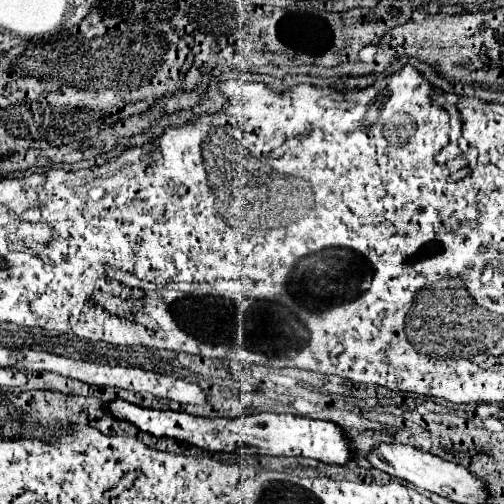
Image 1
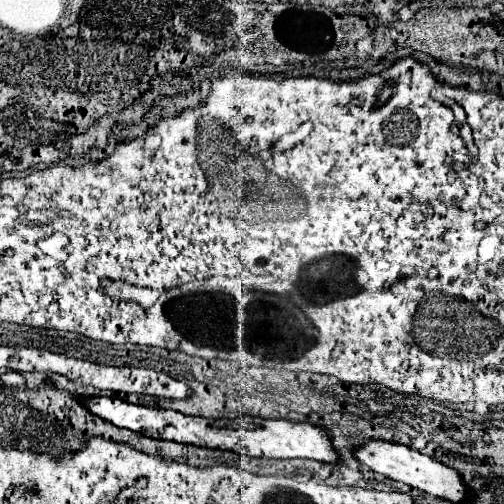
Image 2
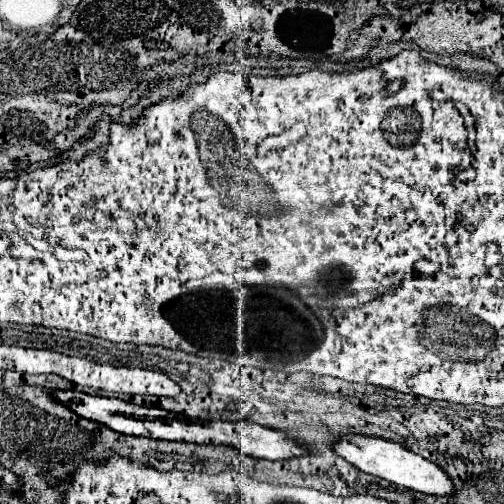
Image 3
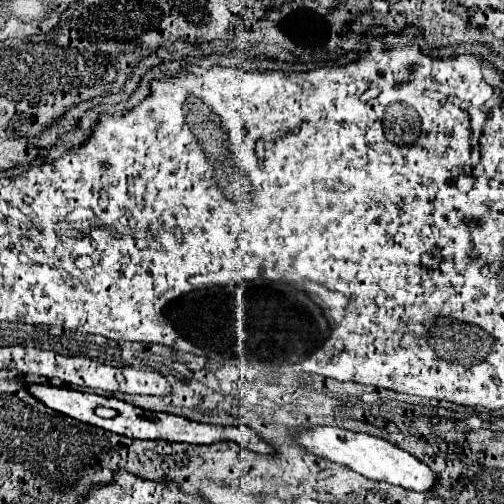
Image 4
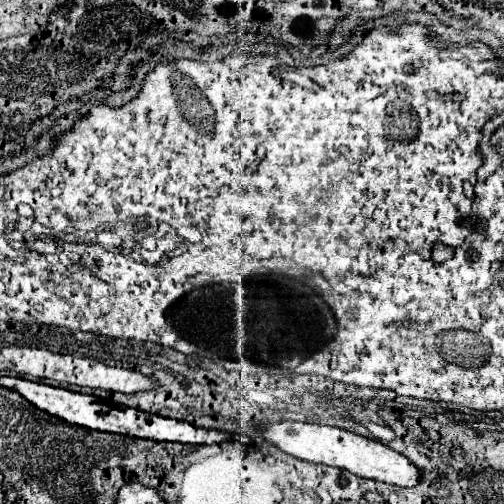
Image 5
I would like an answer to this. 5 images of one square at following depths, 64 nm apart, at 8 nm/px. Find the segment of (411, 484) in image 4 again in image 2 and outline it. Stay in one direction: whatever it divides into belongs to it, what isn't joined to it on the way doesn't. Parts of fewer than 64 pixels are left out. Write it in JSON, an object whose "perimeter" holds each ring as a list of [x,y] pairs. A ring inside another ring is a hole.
{"perimeter":[[[368,440],[362,446],[358,446],[358,450],[354,454],[370,470],[384,474],[386,478],[392,478],[396,482],[404,482],[412,488],[426,492],[426,494],[434,494],[434,496],[450,500],[450,502],[464,502],[468,498],[468,488],[462,482],[462,476],[458,470],[454,470],[454,468],[450,468],[450,466],[446,466],[426,454],[420,454],[418,450],[414,450],[410,446],[384,442],[384,440]]]}

